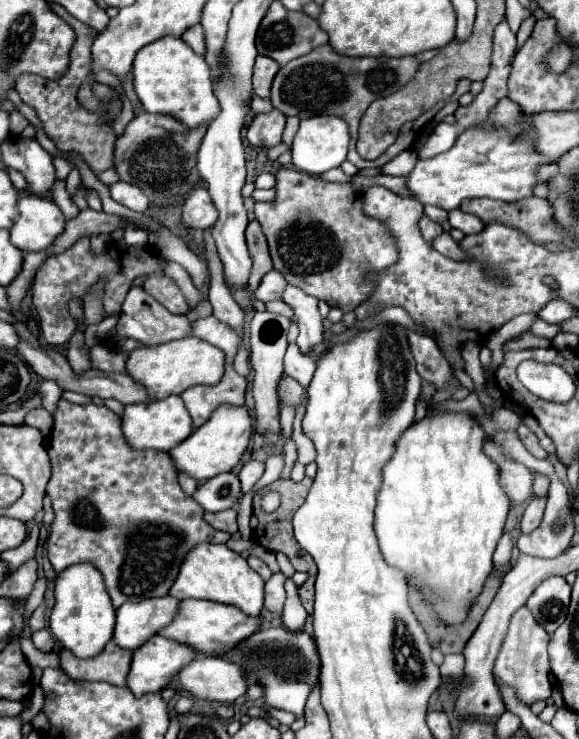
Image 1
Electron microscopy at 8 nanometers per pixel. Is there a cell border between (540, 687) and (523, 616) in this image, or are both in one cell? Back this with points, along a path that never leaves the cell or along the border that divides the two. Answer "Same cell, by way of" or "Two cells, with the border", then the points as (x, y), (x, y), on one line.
Same cell, by way of (536, 689)

